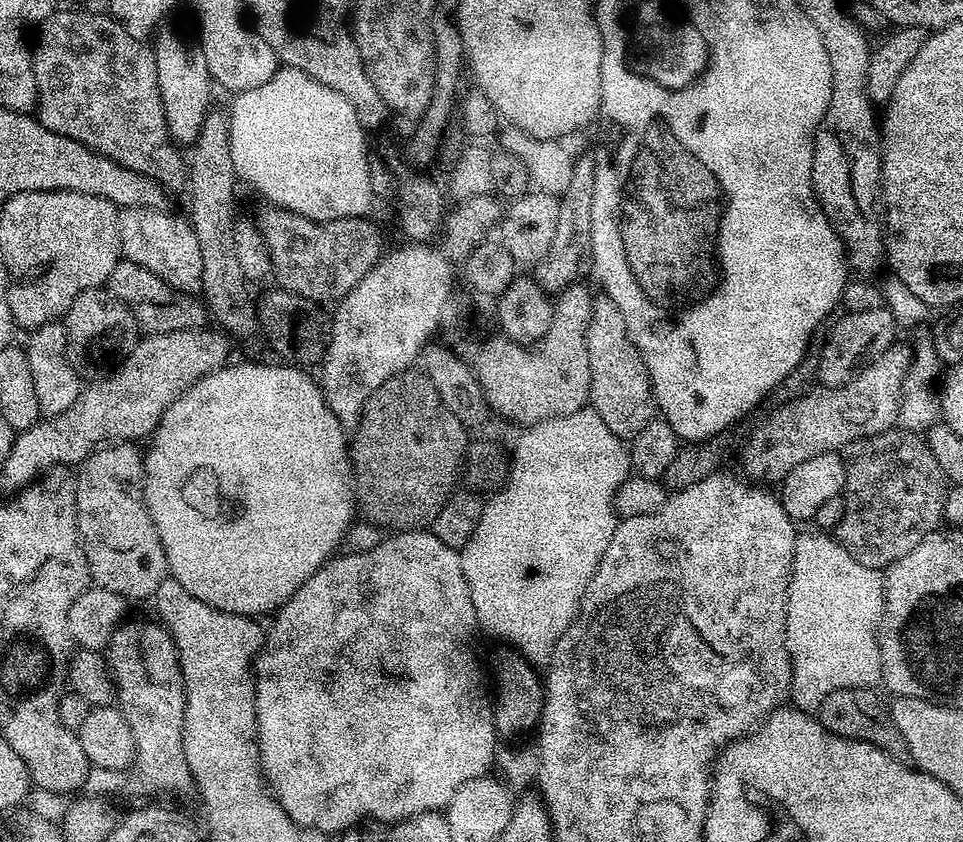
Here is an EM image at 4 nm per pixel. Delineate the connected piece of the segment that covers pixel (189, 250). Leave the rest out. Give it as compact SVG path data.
M125 208L119 213L118 227L120 230L120 250L127 259L133 260L138 266L158 274L172 288L180 292L196 294L200 292L202 282L202 250L198 246L198 234L194 234L191 226L180 216L171 216L171 211L159 208Z

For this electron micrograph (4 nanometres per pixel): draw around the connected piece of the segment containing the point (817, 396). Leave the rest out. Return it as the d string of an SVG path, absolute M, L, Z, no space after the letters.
M894 342L886 350L882 350L882 354L869 360L842 386L816 386L799 396L797 400L781 403L781 408L770 413L768 421L745 442L744 453L740 456L740 464L745 472L743 475L749 481L772 486L783 480L786 474L790 474L790 470L794 470L798 462L806 462L806 458L814 458L823 452L840 452L851 440L861 440L879 432L889 431L897 423L900 415L900 396L904 393L904 380L907 379L912 365L911 347L907 343L900 343Z

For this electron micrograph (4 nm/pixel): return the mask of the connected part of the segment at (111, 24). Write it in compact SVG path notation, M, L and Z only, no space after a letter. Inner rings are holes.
M57 10L44 21L39 32L40 37L36 44L34 40L31 53L40 125L66 138L77 140L94 152L109 156L123 168L152 177L164 185L165 189L185 187L186 156L180 153L183 151L168 134L158 90L155 51L145 41L128 33L115 16L103 16L100 12Z

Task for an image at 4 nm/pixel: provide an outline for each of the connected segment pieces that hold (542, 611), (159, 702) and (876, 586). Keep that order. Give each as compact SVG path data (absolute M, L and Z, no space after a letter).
M588 406L565 416L551 416L545 420L539 420L537 424L527 425L521 432L524 433L521 434L520 441L516 444L516 453L513 451L510 456L510 479L503 488L491 493L490 499L484 505L474 534L467 540L460 552L460 561L470 590L470 598L474 602L479 627L483 631L485 628L490 635L497 636L500 640L509 640L516 647L513 649L531 661L533 665L544 666L551 660L558 638L562 638L564 631L575 620L582 598L590 586L590 578L594 578L594 570L598 570L598 562L602 562L602 554L606 554L606 546L610 546L610 538L618 523L612 499L618 485L623 480L627 480L630 475L630 448L621 437L615 436L610 426L606 426L606 422L602 422L602 418L598 418L598 414Z
M132 620L121 623L120 627L114 629L108 638L106 645L106 659L108 661L108 670L112 674L114 685L114 700L120 709L120 713L130 722L130 734L134 734L134 746L136 747L135 771L140 771L140 776L152 788L157 788L160 792L192 792L194 785L192 775L186 766L186 754L182 746L182 730L184 729L184 676L180 673L180 653L176 651L176 644L172 641L172 635L163 623L155 622L151 624L148 620Z
M804 534L797 535L796 545L794 546L794 558L792 559L792 577L788 583L788 613L786 614L786 638L788 639L788 653L790 654L790 662L792 663L792 690L790 693L790 700L795 707L799 708L801 712L809 714L815 713L819 709L820 704L826 698L826 694L834 694L834 690L842 690L843 688L867 688L875 685L881 679L880 674L880 624L884 620L884 578L881 569L871 568L870 566L862 566L862 562L858 562L853 556L846 551L840 544L840 541L828 534L816 534L820 536L804 536Z

